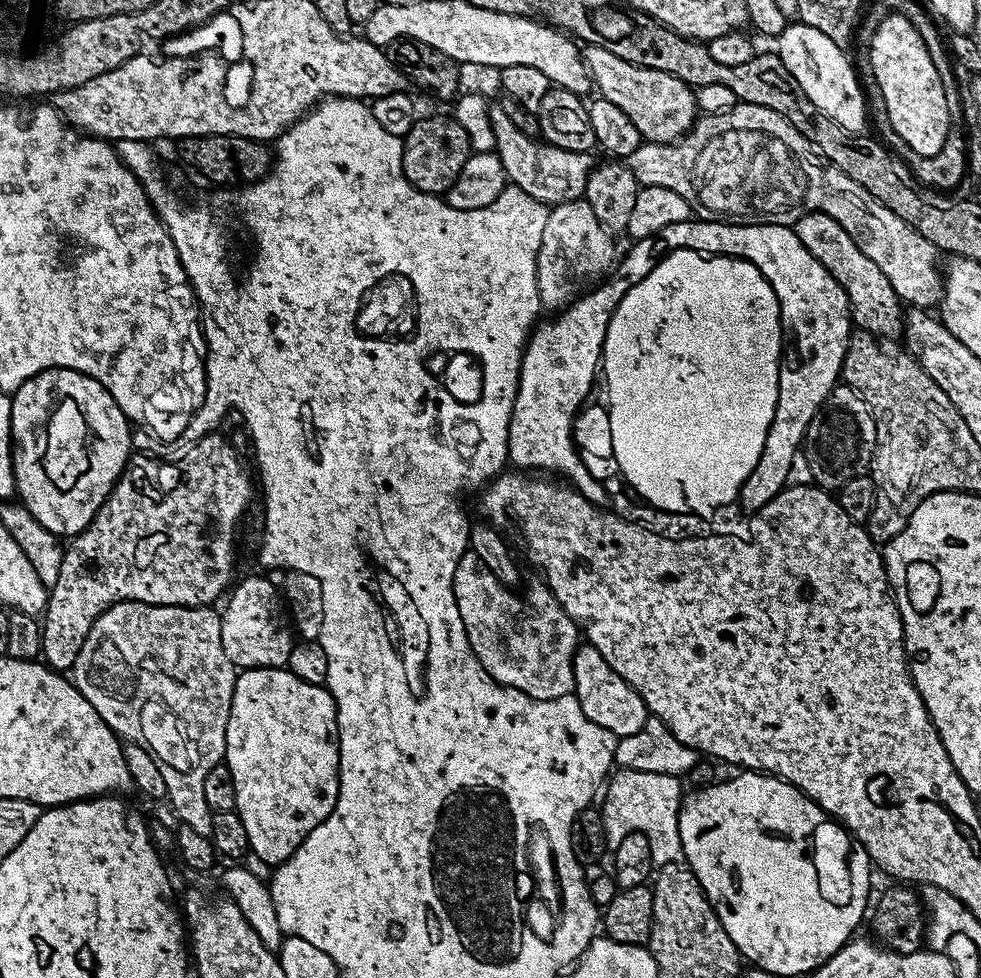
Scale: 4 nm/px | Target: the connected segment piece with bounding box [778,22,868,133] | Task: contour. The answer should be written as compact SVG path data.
M799 22L787 25L778 37L780 60L790 70L790 74L802 86L806 98L814 102L818 112L834 118L838 126L848 132L865 131L868 124L868 108L864 104L862 82L856 76L856 70L850 56L839 44L830 42L822 30L814 30L814 26L806 26Z

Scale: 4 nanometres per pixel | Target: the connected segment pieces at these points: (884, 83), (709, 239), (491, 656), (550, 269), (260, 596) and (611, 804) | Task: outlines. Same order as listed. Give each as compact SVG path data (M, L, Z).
M893 11L876 28L872 41L866 45L870 74L876 80L876 87L882 90L882 98L886 102L886 114L890 126L894 126L894 134L914 150L914 154L936 156L938 150L946 142L946 134L950 126L950 117L946 111L946 90L942 90L942 78L938 78L938 66L930 62L930 54L922 42L922 34L900 11Z
M693 218L666 226L658 233L658 240L668 250L689 248L705 254L751 260L770 282L780 303L782 367L778 378L778 402L762 454L740 487L738 497L738 504L748 514L754 514L784 491L790 464L795 452L802 448L814 414L841 379L848 337L854 327L848 295L828 273L826 266L802 246L796 231L787 224L730 224Z
M470 550L454 570L452 589L472 653L497 682L539 700L573 695L572 659L581 643L582 632L551 592L541 590L533 604L523 604L517 593L500 584Z
M581 198L555 205L546 218L546 230L542 230L542 246L536 259L541 305L545 309L563 310L577 296L589 291L612 264L612 240L587 200Z
M248 576L238 584L227 593L228 605L220 612L226 658L240 670L285 667L294 643L294 629L277 585L275 588L264 576Z
M629 768L613 771L602 792L604 805L599 805L598 808L604 824L604 843L607 847L615 850L628 834L641 832L649 839L650 854L657 865L681 863L684 852L680 849L678 834L682 803L680 783L682 784L681 777L670 774L646 774L646 770Z

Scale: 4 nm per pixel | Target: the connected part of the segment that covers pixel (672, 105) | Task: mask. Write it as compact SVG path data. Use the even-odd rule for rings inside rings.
M588 44L582 52L584 65L592 77L594 88L603 99L614 102L634 126L638 126L641 137L650 144L675 144L691 130L698 119L696 96L691 84L682 82L666 70L654 70L626 62L618 54L610 54L597 44ZM696 95L696 96L695 96Z

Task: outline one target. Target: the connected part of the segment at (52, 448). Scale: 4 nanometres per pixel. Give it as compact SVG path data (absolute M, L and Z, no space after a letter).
M51 368L42 374L38 374L34 378L30 378L26 382L22 382L22 386L17 392L11 393L12 397L12 439L14 441L14 467L16 469L16 489L19 499L25 508L28 508L30 514L38 520L38 522L48 531L59 538L66 537L75 538L79 532L83 532L88 527L88 523L92 521L98 514L98 510L108 501L108 495L112 493L112 487L119 482L120 477L125 475L128 464L128 455L133 455L132 447L133 429L130 427L130 421L125 416L124 411L118 406L118 402L114 402L114 398L110 394L110 390L106 390L106 386L102 386L102 382L98 382L94 378L90 378L86 374L82 374L78 370L70 370L69 368Z

